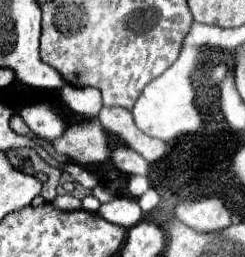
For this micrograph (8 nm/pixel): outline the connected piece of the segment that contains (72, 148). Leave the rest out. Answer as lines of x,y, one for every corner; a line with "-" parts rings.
86,120
66,128
60,140
48,142
58,154
68,156
76,164
102,164
110,160
108,138
100,120

